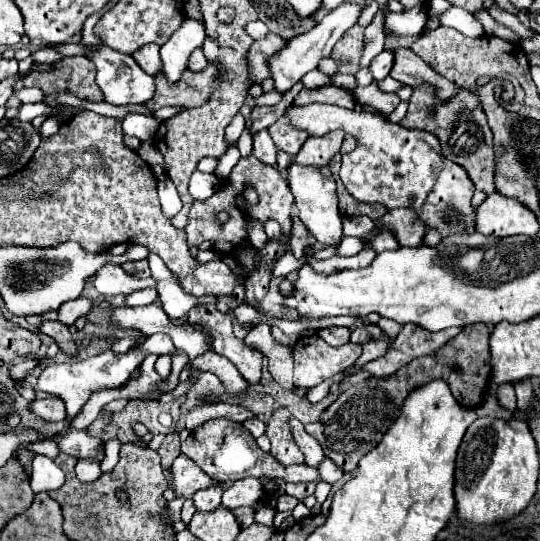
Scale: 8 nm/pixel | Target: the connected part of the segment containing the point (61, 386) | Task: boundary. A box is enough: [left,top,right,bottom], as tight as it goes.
[38,333,176,423]

